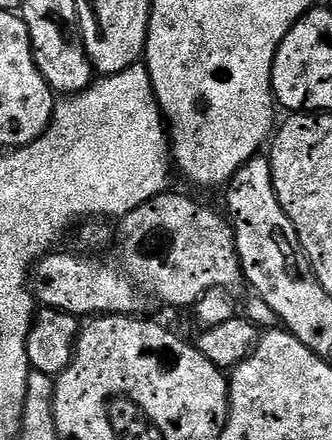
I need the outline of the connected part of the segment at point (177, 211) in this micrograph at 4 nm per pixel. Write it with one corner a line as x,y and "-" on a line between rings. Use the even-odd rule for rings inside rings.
165,192
156,198
151,198
146,204
142,204
138,208
134,208
129,214
125,214
118,226
118,237
115,239
114,245
111,247
109,258
96,258
100,256
84,256
88,258
79,258
76,254
56,254
57,252
49,252
32,267
30,271
30,289
34,295
35,301
41,307
50,310
61,310
67,314
77,316
99,316
102,314
126,314
129,316
139,315
144,312
151,298
157,298
160,302
165,302
168,306
187,306
191,307
200,298
203,297
208,290
225,290
230,286
241,285
242,271
240,268
240,257
236,251
236,236
233,227
227,221
223,222
214,211
208,206
203,206
200,202
195,202
192,198
187,198
184,194
172,194
173,192

